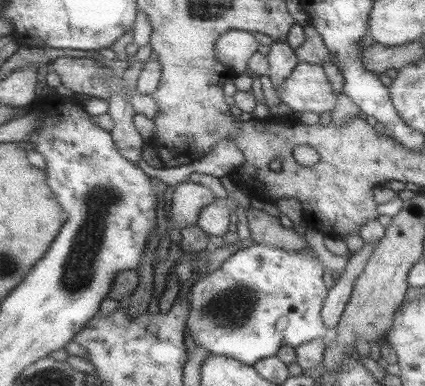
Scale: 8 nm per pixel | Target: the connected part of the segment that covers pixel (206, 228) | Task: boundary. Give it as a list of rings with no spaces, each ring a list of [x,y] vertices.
[[[238,187],[234,190],[232,198],[228,198],[228,196],[215,198],[213,202],[200,209],[196,226],[202,229],[206,235],[220,239],[228,232],[228,227],[230,227],[229,215],[235,211],[236,205],[248,208],[249,198],[250,196],[244,196]]]

